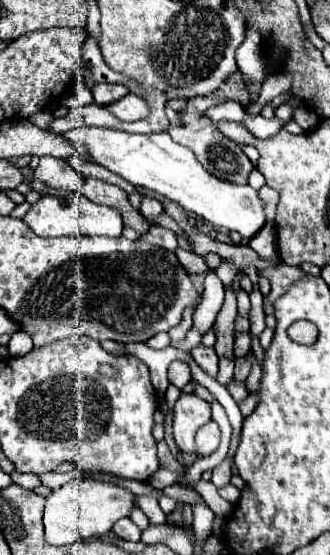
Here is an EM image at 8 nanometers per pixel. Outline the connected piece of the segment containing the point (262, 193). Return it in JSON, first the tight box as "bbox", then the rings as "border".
{"bbox":[258,185,278,209],"border":[[[264,185],[264,187],[258,191],[258,197],[262,199],[262,203],[264,203],[268,209],[276,209],[276,205],[278,205],[278,193],[276,193],[272,187]]]}

